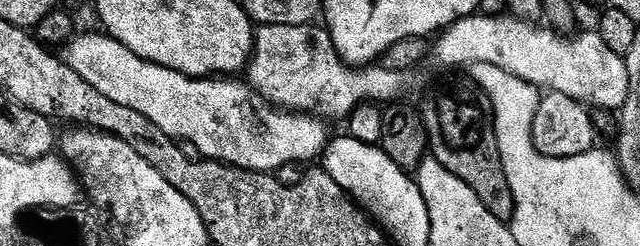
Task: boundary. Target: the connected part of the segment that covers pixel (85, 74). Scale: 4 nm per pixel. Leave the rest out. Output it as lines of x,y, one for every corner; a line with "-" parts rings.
80,33
67,44
66,62
70,69
74,69
74,73
78,73
82,81
94,85
94,89
98,89
102,97
110,97
110,101
126,105
126,109
138,109
142,117
150,117
150,121
154,121
154,125
158,125
158,129
162,129
162,133
166,133
171,139
181,144
194,145
203,158
214,159
230,167
241,167
244,171
276,173
279,172
279,167
284,167
287,163
304,163
315,155
316,158
323,156
324,148
330,142
329,124
323,118
273,107
256,92
255,87
247,82
239,83
239,78
236,77
195,79
157,63
147,63
111,35
99,34

